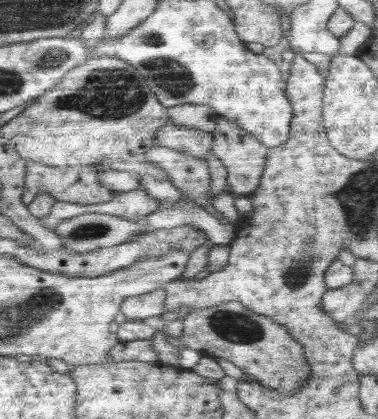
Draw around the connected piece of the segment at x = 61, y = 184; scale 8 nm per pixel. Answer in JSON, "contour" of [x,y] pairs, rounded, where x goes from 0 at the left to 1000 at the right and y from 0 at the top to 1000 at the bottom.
{"contour":[[[71,382],[71,401],[66,456],[56,473],[58,482],[69,487],[69,494],[106,461],[132,461],[153,480],[198,482],[228,492],[238,484],[291,480],[307,463],[302,453],[286,453],[280,444],[272,444],[270,432],[265,432],[262,411],[246,394],[196,396],[185,403],[169,403]]]}

